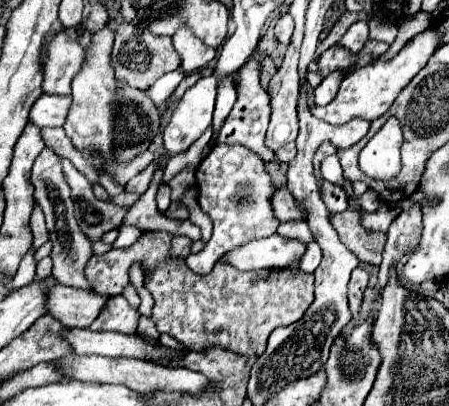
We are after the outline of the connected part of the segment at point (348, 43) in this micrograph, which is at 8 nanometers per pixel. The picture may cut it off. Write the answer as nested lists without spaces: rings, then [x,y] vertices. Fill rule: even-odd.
[[[355,22],[345,32],[345,36],[341,38],[339,44],[345,46],[345,48],[349,48],[353,54],[357,54],[363,48],[363,44],[367,42],[367,38],[369,38],[369,26],[367,26],[367,22]]]

